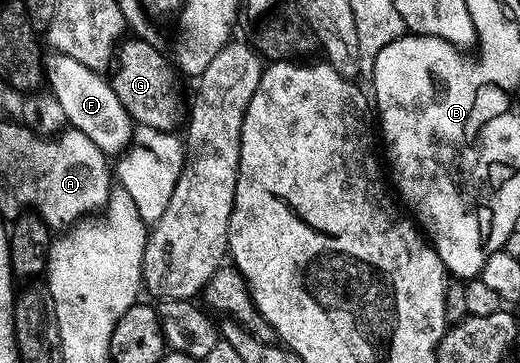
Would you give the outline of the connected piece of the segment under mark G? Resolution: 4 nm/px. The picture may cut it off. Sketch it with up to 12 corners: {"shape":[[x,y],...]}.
{"shape":[[118,47],[111,87],[132,123],[171,132],[179,86],[160,47]]}

